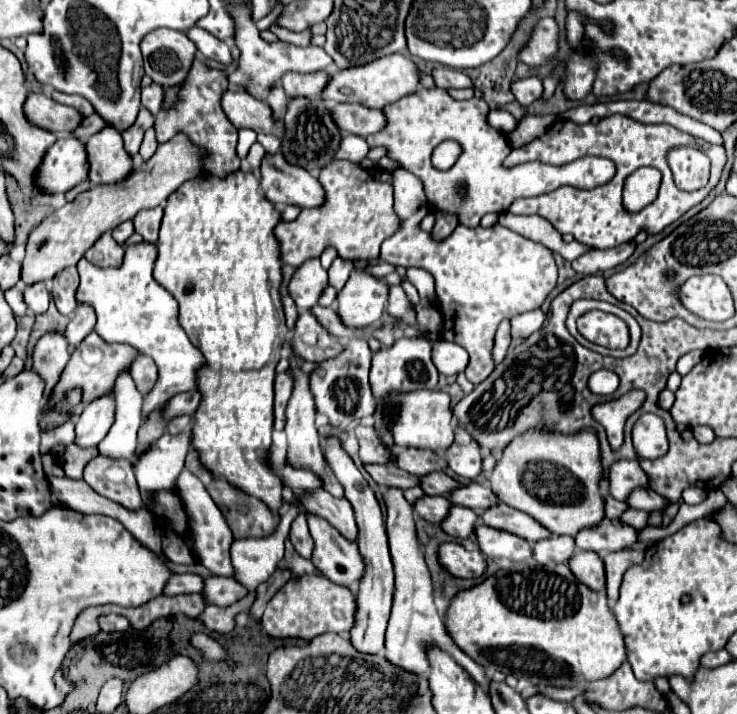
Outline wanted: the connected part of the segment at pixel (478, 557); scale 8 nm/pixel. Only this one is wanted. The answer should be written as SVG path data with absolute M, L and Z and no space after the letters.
M447 541L439 545L439 565L453 577L479 577L485 571L481 551L467 551L463 545Z

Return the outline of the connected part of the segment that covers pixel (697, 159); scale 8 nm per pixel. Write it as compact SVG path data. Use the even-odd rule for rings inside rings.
M679 147L667 155L675 185L681 190L696 190L707 183L707 157L693 147Z

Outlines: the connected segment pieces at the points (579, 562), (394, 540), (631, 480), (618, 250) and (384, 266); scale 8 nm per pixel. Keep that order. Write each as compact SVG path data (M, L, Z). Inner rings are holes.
M579 551L569 559L569 567L573 575L593 591L599 591L605 587L605 571L603 561L593 551Z
M385 487L383 499L387 505L387 535L389 535L389 549L391 559L395 567L395 597L393 597L393 611L385 635L385 659L389 663L395 663L395 667L403 667L403 671L411 671L415 675L427 675L429 673L429 661L425 655L427 645L435 643L443 651L447 651L469 675L475 683L479 683L483 689L487 689L487 683L491 683L489 675L483 667L479 667L471 657L467 657L445 633L445 625L433 605L433 587L431 577L427 571L427 565L423 561L423 551L419 547L417 535L415 535L415 523L413 523L413 507L403 497L403 491L399 487Z
M621 461L611 467L611 495L615 499L625 500L635 487L648 487L649 480L639 467L639 461Z
M625 243L625 245L613 247L613 249L605 249L605 251L591 249L573 261L573 269L581 275L585 275L585 273L595 275L595 273L601 273L605 269L613 269L615 265L623 263L633 253L633 249L635 249L633 243Z
M379 261L377 265L373 265L373 267L365 267L363 271L369 273L369 275L373 275L373 277L377 277L377 279L383 279L385 275L389 275L389 273L393 271L393 265L389 265L389 263L385 263L385 261Z

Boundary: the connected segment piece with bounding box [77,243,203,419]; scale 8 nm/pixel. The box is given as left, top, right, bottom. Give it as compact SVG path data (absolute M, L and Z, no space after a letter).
M151 243L129 245L119 269L101 269L87 259L77 263L81 285L77 289L77 301L87 303L97 313L95 331L103 341L129 343L139 353L153 357L159 367L159 377L143 399L143 419L151 411L163 411L171 395L195 389L195 373L203 365L203 355L191 345L185 331L177 323L177 301L153 279L153 263L157 259L157 247Z

